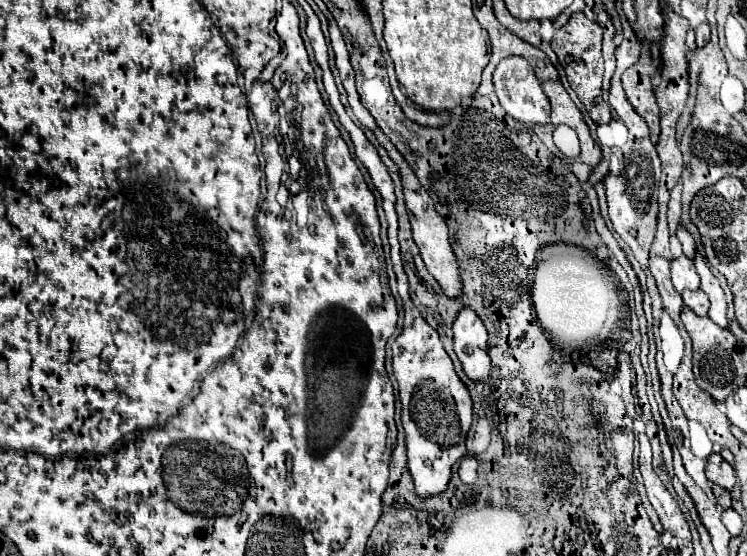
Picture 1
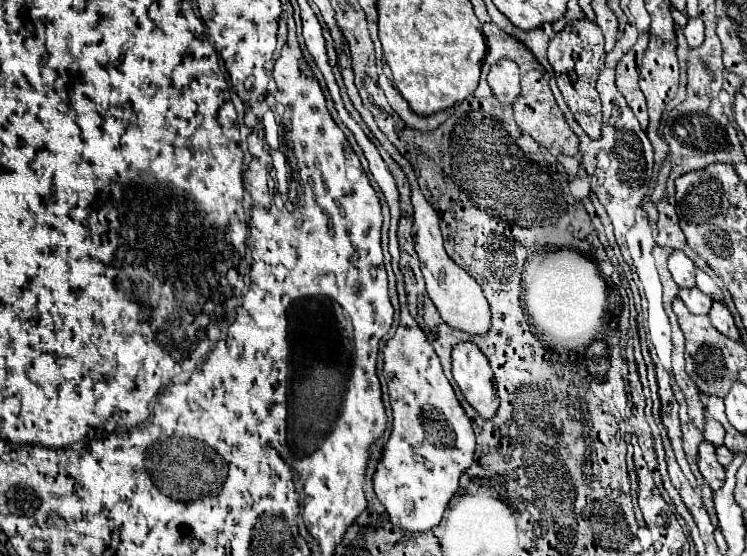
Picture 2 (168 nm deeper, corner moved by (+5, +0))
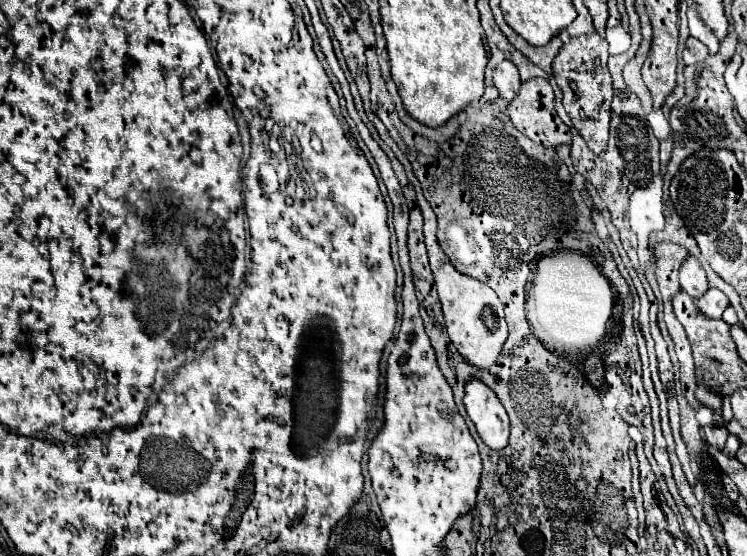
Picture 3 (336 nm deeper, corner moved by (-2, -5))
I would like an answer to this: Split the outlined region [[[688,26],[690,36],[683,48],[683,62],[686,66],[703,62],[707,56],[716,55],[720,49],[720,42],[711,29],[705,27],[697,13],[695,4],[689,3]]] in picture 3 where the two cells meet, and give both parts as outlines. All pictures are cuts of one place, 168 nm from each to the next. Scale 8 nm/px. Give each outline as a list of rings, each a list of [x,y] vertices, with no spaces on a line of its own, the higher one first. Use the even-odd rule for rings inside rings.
[[[689,3],[688,7],[688,26],[690,36],[696,37],[698,41],[701,41],[707,47],[710,56],[716,55],[720,49],[719,39],[715,37],[711,29],[705,27],[697,13],[696,5],[692,3]]]
[[[689,36],[686,40],[682,53],[683,62],[686,66],[703,62],[707,56],[710,56],[707,47],[701,41],[698,41],[696,37],[692,36]]]

